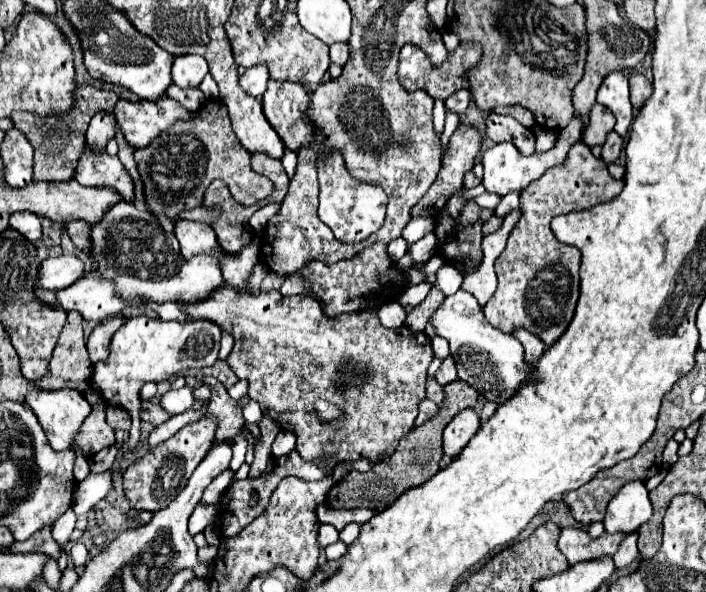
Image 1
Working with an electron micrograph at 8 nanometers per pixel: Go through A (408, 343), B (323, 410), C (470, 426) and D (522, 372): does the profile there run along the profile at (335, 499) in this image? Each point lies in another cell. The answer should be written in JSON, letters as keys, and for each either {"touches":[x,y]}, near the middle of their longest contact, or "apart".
{"A":{"touches":[396,448]},"B":"apart","C":{"touches":[445,427]},"D":{"touches":[470,386]}}

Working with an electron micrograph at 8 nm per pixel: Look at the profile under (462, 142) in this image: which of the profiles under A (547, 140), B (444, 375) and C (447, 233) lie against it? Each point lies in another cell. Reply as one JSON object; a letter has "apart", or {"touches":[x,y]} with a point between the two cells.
{"A":"apart","B":"apart","C":{"touches":[447,200]}}

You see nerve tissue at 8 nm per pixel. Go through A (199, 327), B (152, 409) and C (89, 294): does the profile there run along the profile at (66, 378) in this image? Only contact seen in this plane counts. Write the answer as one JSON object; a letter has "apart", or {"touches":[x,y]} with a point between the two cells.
{"A":{"touches":[91,374]},"B":"apart","C":{"touches":[78,311]}}

